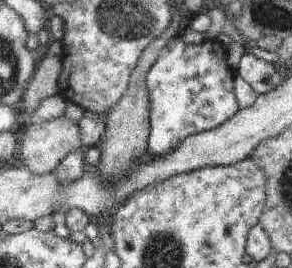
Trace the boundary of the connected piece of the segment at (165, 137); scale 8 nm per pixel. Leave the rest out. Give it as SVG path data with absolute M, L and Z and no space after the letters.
M186 35L177 37L157 62L148 77L149 95L152 96L152 134L150 137L150 156L165 157L189 137L224 126L241 111L235 95L236 71L229 66L229 51L225 44L216 39L200 43L190 42Z

